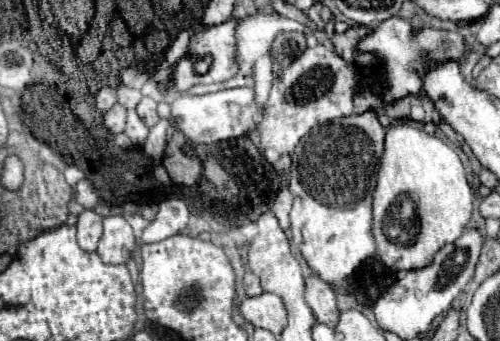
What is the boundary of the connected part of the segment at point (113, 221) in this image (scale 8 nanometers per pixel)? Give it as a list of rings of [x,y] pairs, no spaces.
[[[113,215],[103,221],[103,235],[99,239],[97,255],[105,263],[127,263],[135,249],[135,235],[123,215]]]

